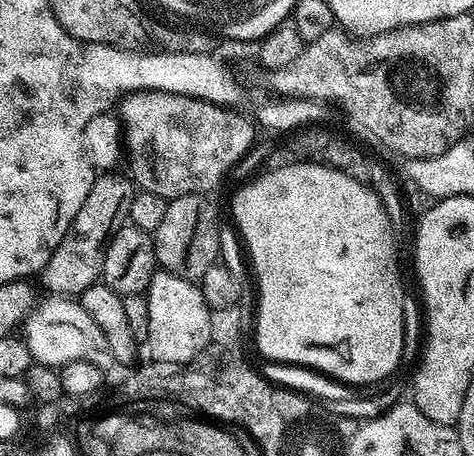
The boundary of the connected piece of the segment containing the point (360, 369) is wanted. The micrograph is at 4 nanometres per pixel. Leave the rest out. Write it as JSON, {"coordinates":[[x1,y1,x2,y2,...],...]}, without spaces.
{"coordinates":[[290,163,270,168,262,177,259,176,242,184,245,186,234,195,233,217,237,220,235,229,247,250,252,272,257,272,255,289,265,289,265,305,255,305,261,313,261,318,257,320,261,324,261,349,265,349,265,353,273,353,273,360,277,357,293,357,293,366,305,366,307,362,313,361,313,369,329,369,329,373,335,374,337,382,344,382,350,387,373,385,391,376,405,353,405,297,401,294,401,281,397,278,397,257,391,243,392,222,380,196,366,182,357,181,330,165]]}

